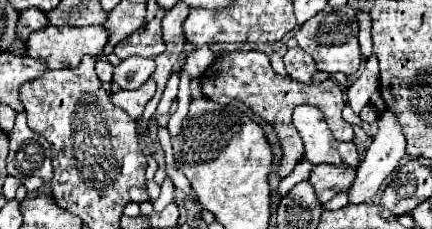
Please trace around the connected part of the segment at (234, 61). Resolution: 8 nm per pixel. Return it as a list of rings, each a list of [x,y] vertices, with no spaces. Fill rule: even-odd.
[[[232,52],[228,57],[214,61],[204,71],[200,81],[202,81],[204,95],[208,99],[224,103],[224,105],[230,103],[232,99],[240,99],[246,107],[250,107],[254,113],[258,113],[262,119],[266,119],[268,123],[274,125],[274,129],[276,129],[276,133],[280,137],[280,143],[282,143],[282,161],[280,161],[280,167],[278,167],[280,177],[286,177],[304,155],[302,137],[298,135],[298,131],[296,131],[296,127],[292,123],[292,111],[294,111],[296,105],[308,103],[308,105],[318,107],[324,113],[324,119],[326,119],[332,135],[338,141],[352,141],[352,137],[354,137],[352,125],[348,125],[342,119],[342,107],[344,107],[342,95],[344,93],[332,79],[328,79],[328,81],[324,81],[320,85],[308,85],[308,83],[298,83],[298,81],[294,81],[290,77],[282,77],[282,75],[274,72],[269,57],[263,52]]]

